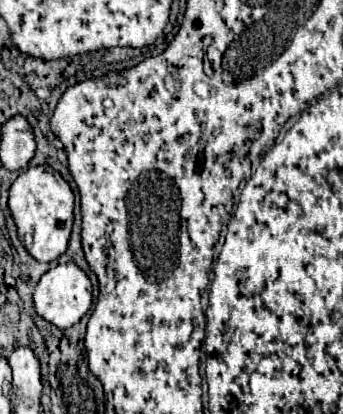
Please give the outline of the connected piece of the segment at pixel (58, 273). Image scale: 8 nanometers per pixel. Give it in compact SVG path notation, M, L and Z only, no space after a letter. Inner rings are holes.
M74 262L58 264L58 266L50 268L40 278L40 282L34 290L36 314L60 330L66 330L66 328L74 326L76 322L80 322L80 318L90 310L90 306L92 306L92 284L90 284L88 276Z

